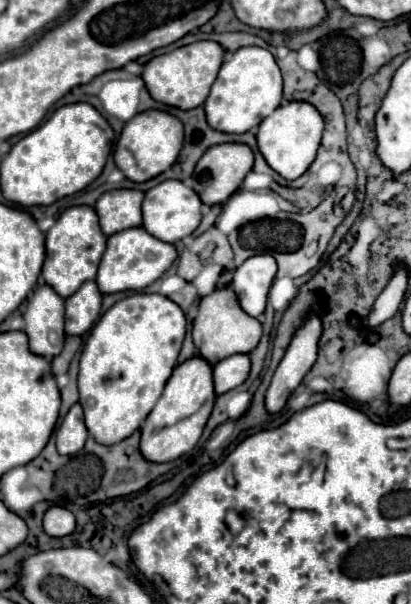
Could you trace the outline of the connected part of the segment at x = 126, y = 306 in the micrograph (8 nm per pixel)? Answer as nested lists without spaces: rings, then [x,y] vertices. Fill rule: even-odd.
[[[131,294],[115,302],[93,326],[79,360],[85,426],[101,444],[125,440],[157,404],[185,338],[183,310],[161,294]]]

